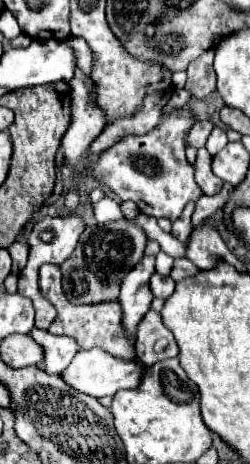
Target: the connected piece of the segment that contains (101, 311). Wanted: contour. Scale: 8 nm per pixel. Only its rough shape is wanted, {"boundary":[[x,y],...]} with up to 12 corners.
{"boundary":[[55,264],[39,270],[41,292],[57,308],[51,334],[81,348],[135,358],[135,336],[119,300],[77,306],[61,290]]}

